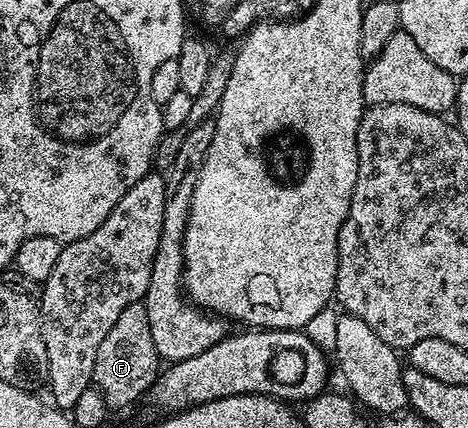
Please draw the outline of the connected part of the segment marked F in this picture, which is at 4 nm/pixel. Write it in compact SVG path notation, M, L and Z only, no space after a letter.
M143 301L130 304L130 308L114 320L114 328L106 332L106 340L98 347L92 377L95 389L102 392L109 411L124 410L143 399L161 370L162 359L154 348L154 336L150 336L150 316L146 316Z

